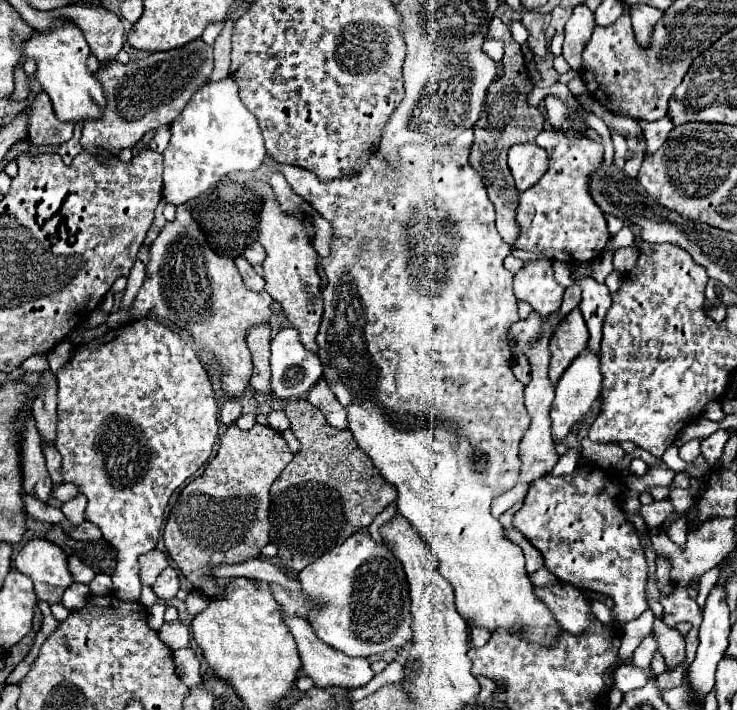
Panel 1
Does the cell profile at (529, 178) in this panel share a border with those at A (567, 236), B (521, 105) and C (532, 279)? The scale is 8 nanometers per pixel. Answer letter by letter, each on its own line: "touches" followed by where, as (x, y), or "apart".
A: touches (546, 169)
B: touches (508, 165)
C: apart

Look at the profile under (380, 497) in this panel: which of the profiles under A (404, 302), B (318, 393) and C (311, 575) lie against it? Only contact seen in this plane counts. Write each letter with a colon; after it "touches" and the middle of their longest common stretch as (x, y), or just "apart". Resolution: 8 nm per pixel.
A: touches (374, 463)
B: touches (324, 416)
C: touches (325, 552)

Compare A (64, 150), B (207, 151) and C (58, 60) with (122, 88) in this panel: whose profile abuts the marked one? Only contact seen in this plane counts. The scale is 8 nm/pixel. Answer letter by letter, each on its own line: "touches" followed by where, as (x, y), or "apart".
A: touches (81, 136)
B: touches (188, 101)
C: touches (105, 99)

